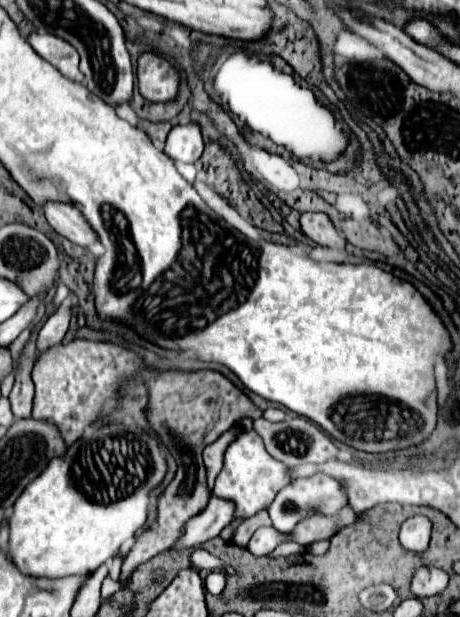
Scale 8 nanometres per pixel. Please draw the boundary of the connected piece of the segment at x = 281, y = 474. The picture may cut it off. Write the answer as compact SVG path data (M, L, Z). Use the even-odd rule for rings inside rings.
M240 432L226 448L224 452L224 468L222 472L216 476L216 486L214 486L214 496L218 498L226 498L236 502L236 514L234 516L254 516L258 510L268 508L270 502L274 500L274 496L286 486L290 484L288 476L286 476L286 466L280 464L278 460L274 460L264 444L262 438L254 432Z

